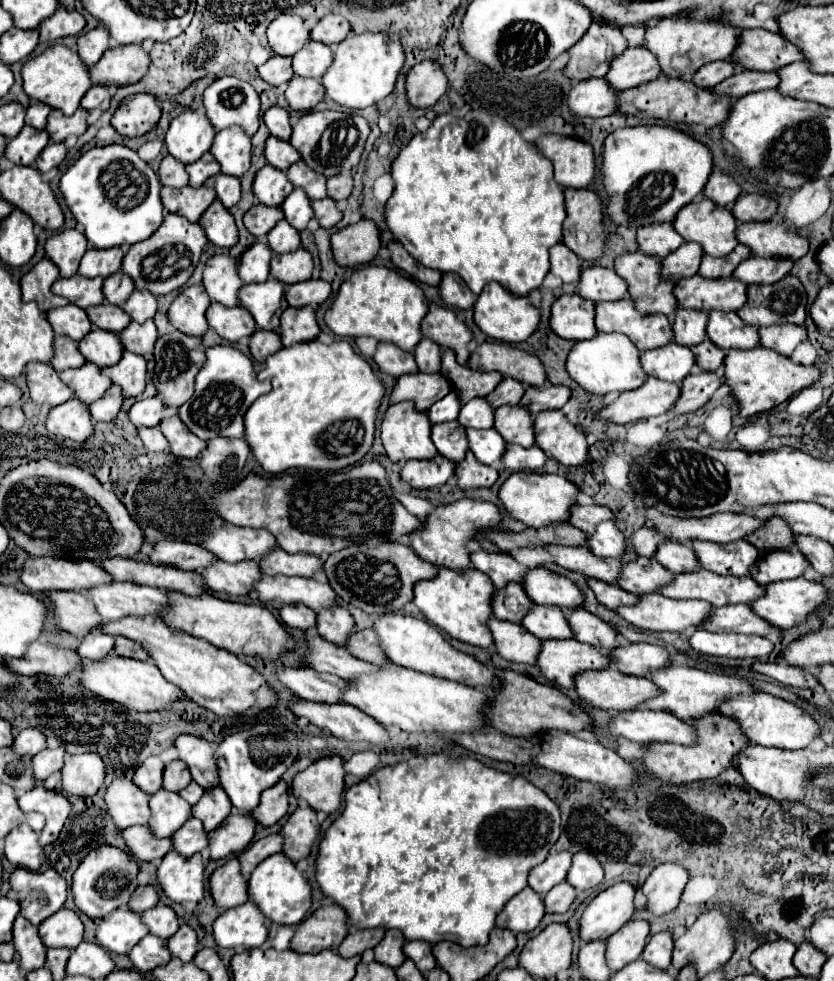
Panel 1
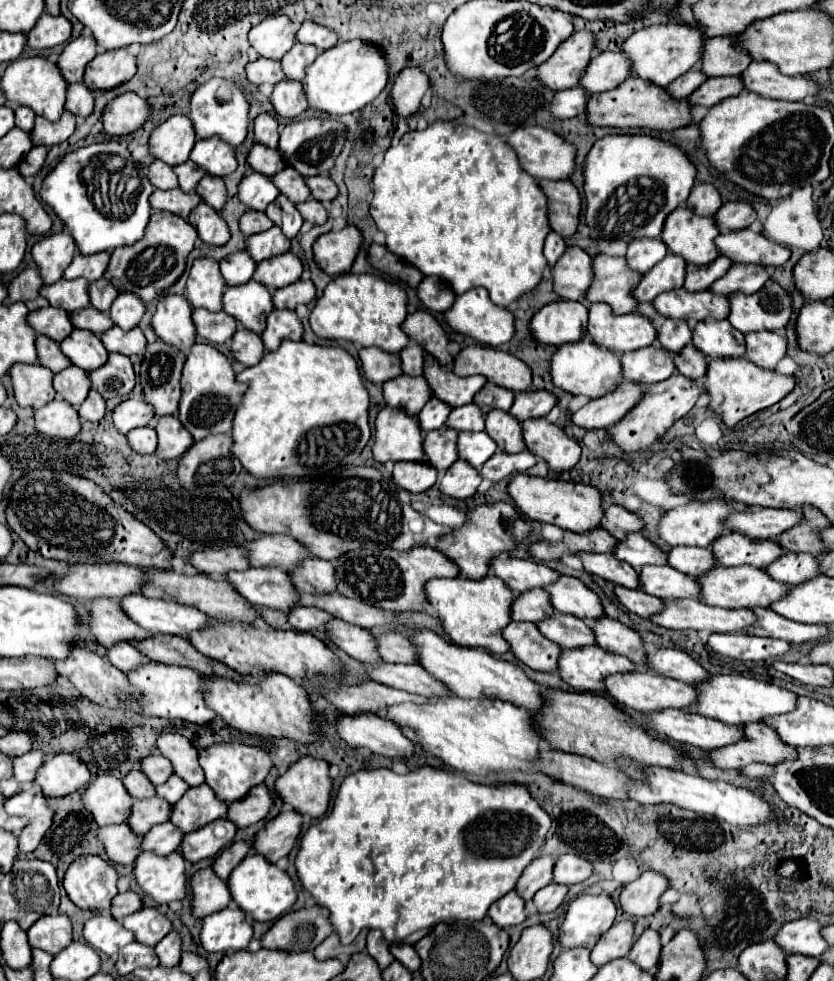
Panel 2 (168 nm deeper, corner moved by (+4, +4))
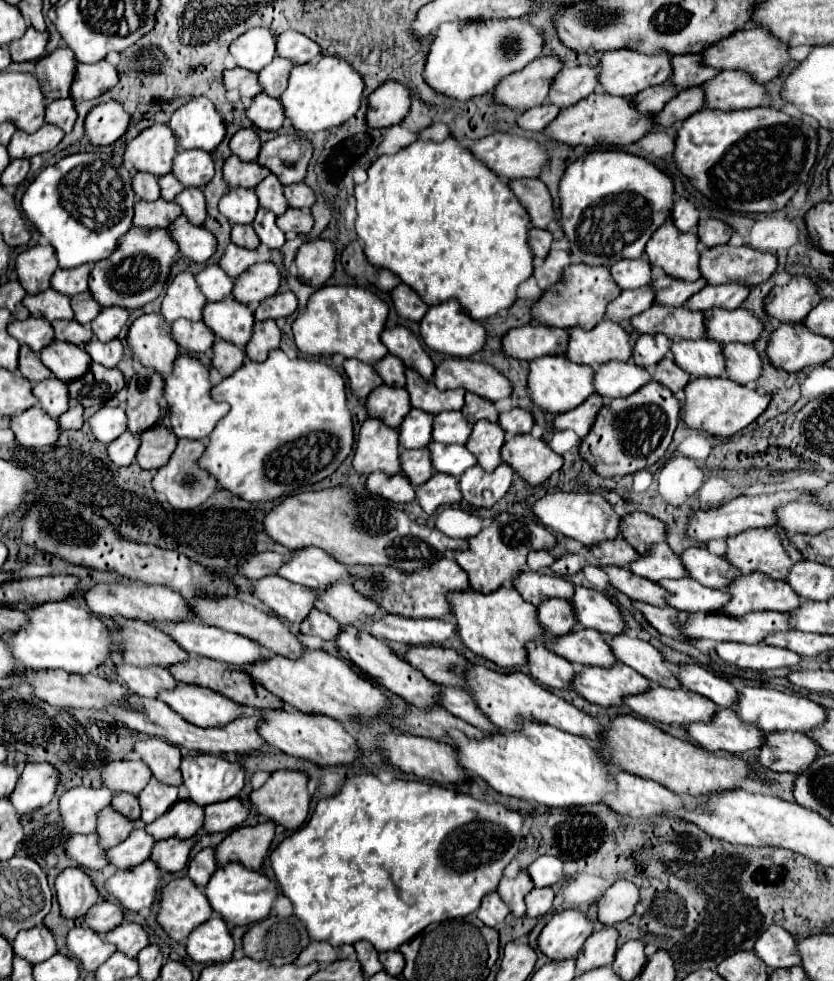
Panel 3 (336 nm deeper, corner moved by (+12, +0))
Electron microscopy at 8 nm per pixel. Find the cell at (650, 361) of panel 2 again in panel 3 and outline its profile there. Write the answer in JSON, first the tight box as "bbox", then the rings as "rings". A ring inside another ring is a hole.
{"bbox":[594,362,648,400],"rings":[[[608,362],[594,368],[594,390],[606,400],[630,396],[648,382],[648,372],[628,362]]]}

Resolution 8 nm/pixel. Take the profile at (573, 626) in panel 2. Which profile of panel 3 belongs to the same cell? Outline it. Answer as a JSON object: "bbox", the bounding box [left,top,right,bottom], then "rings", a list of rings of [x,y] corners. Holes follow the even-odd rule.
{"bbox":[552,628,618,668],"rings":[[[578,628],[576,632],[568,636],[558,636],[552,640],[552,650],[570,660],[578,666],[600,666],[600,668],[612,668],[618,660],[608,646],[606,638],[596,630]]]}

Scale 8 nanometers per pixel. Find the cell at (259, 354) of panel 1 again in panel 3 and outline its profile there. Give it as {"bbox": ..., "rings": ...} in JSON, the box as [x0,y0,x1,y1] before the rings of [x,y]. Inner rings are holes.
{"bbox":[212,340,244,376],"rings":[[[216,340],[212,346],[212,368],[216,368],[222,376],[230,376],[244,364],[244,350],[228,344],[224,340]]]}

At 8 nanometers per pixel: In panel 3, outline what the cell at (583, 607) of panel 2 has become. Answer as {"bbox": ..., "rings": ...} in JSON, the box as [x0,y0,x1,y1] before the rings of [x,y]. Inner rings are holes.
{"bbox":[570,586,626,636],"rings":[[[578,586],[570,602],[578,614],[578,622],[584,628],[594,628],[608,636],[626,632],[626,622],[620,608],[602,592]]]}

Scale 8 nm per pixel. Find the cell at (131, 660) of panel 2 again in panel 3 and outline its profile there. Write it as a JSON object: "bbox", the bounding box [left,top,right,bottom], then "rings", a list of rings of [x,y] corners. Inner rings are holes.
{"bbox":[116,664,178,698],"rings":[[[122,664],[116,674],[128,688],[132,688],[132,692],[144,698],[156,698],[162,690],[174,690],[178,686],[178,680],[174,680],[166,668],[138,668]]]}

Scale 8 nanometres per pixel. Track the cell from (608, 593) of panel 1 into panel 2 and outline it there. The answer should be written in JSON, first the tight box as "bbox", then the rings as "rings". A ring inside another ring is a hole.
{"bbox":[614,586,664,618],"rings":[[[614,586],[614,594],[616,598],[620,600],[620,604],[628,610],[628,612],[634,612],[642,618],[648,618],[656,612],[660,612],[660,608],[664,606],[660,598],[656,596],[650,596],[642,590],[632,590],[632,588],[624,588],[624,586]]]}

